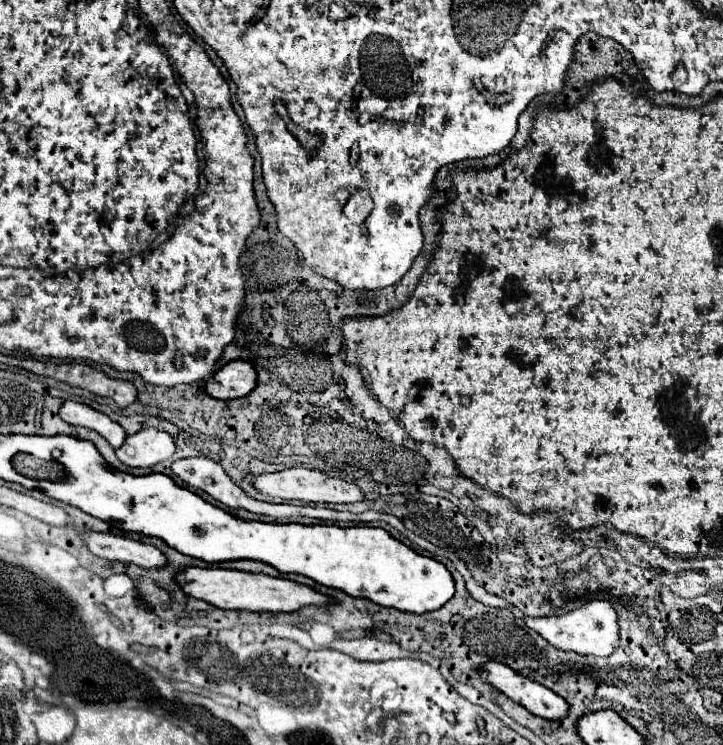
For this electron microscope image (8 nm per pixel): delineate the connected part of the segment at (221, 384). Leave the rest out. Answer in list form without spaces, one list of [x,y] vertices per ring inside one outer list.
[[[233,360],[225,364],[211,380],[207,380],[205,390],[209,396],[219,400],[233,400],[247,396],[257,386],[257,372],[249,362]]]

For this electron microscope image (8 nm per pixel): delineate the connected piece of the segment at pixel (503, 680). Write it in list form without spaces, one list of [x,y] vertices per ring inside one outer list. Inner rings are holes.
[[[495,660],[485,662],[483,666],[479,666],[479,670],[487,674],[487,682],[493,688],[509,696],[513,702],[521,704],[535,716],[557,720],[557,718],[563,718],[565,712],[569,710],[567,702],[559,698],[555,692],[517,674],[513,668],[501,662],[495,662]]]

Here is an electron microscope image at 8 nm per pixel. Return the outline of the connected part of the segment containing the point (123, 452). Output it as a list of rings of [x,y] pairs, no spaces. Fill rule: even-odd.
[[[143,428],[141,432],[127,436],[117,450],[117,458],[131,468],[151,468],[173,456],[175,442],[169,434],[157,428]]]

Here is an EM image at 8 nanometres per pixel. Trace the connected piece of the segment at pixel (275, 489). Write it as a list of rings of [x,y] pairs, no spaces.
[[[285,468],[281,472],[273,474],[259,474],[253,478],[253,488],[261,494],[269,494],[283,500],[303,500],[303,502],[315,502],[315,504],[349,504],[349,502],[361,502],[365,500],[363,492],[357,484],[345,482],[341,478],[331,478],[321,470],[309,470],[309,468]]]

